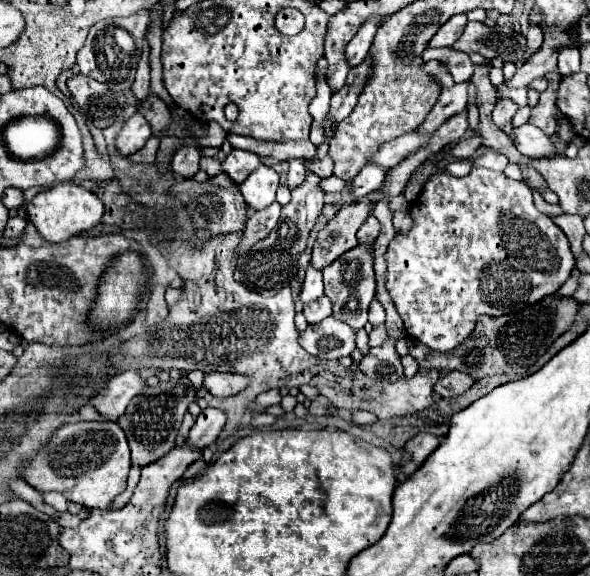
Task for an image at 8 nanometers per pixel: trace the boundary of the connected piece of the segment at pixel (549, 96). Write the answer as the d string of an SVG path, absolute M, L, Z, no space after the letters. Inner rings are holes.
M555 82L549 84L549 88L545 92L541 92L541 100L539 104L531 110L531 118L529 124L537 126L539 130L545 132L545 136L553 136L557 130L557 120L555 120L555 96L557 96L557 86Z

